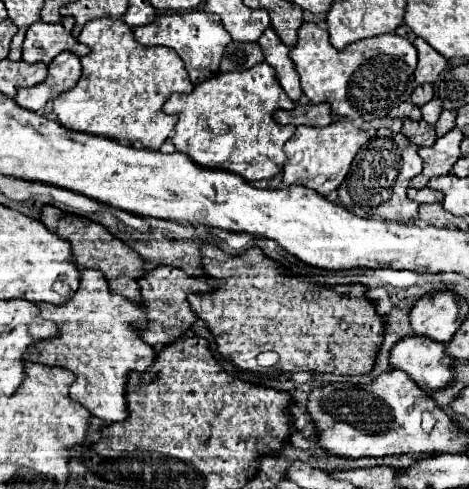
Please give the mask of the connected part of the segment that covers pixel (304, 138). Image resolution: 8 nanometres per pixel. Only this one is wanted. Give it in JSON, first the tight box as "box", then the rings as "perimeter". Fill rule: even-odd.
{"box":[282,119,368,195],"perimeter":[[[348,119],[334,121],[324,129],[298,125],[292,139],[284,145],[286,163],[282,171],[282,181],[286,187],[290,185],[304,185],[320,195],[328,195],[338,189],[338,185],[344,181],[346,173],[350,171],[350,163],[356,155],[356,151],[368,141],[368,131],[362,131],[354,127]]]}

